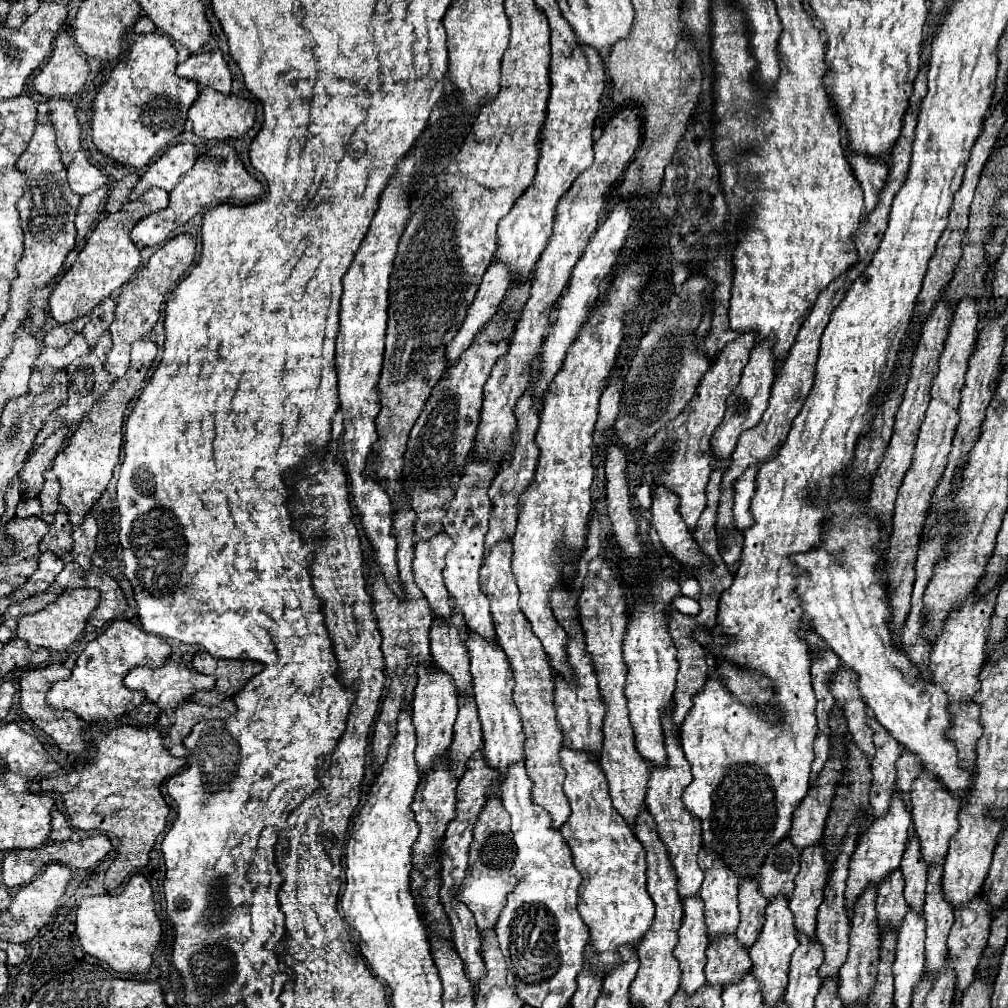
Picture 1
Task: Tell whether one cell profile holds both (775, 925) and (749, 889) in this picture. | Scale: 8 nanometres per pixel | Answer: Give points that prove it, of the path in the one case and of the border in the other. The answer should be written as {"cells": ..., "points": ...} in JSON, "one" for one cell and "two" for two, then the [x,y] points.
{"cells":"two","points":[[749,950],[756,943],[759,933],[761,932],[761,929],[764,927],[765,909],[769,901]]}

